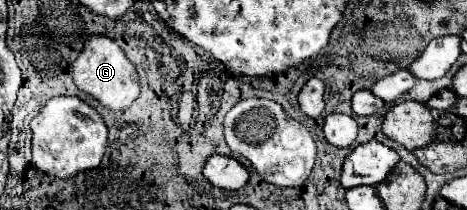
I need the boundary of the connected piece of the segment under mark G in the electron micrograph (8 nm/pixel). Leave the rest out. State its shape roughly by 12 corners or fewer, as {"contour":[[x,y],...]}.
{"contour":[[107,36],[73,62],[73,82],[109,110],[139,96],[139,76]]}

